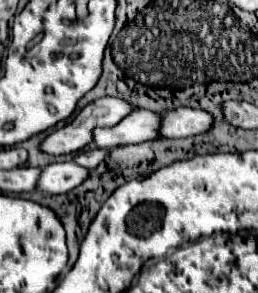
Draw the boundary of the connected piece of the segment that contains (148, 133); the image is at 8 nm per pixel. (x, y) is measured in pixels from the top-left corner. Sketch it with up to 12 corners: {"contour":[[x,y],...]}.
{"contour":[[132,111],[112,129],[94,131],[98,147],[156,139],[158,113]]}

